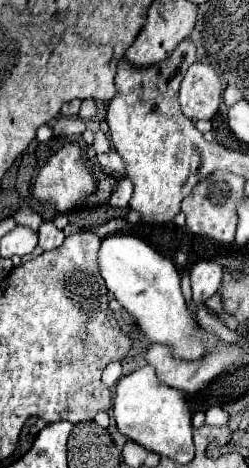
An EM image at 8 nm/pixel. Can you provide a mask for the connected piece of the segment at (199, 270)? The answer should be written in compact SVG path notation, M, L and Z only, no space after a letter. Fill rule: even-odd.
M199 261L191 269L191 289L193 289L193 301L207 301L211 295L217 293L221 283L223 269L215 261Z

